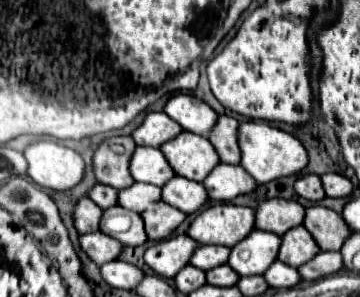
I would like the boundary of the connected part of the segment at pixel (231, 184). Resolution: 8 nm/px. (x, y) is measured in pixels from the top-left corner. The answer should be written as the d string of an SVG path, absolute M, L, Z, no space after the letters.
M220 163L204 181L210 199L214 201L232 201L238 195L252 193L258 183L252 181L252 177L240 167L240 165L226 165Z

